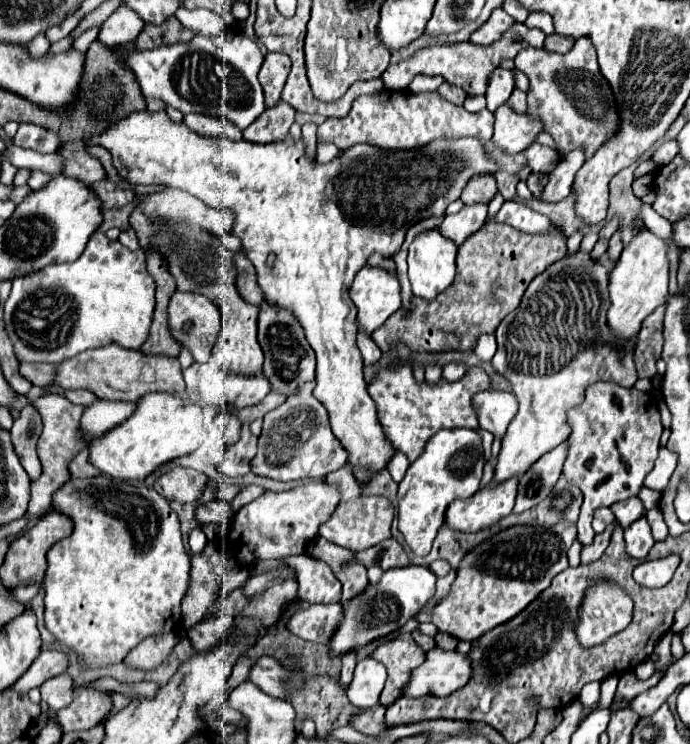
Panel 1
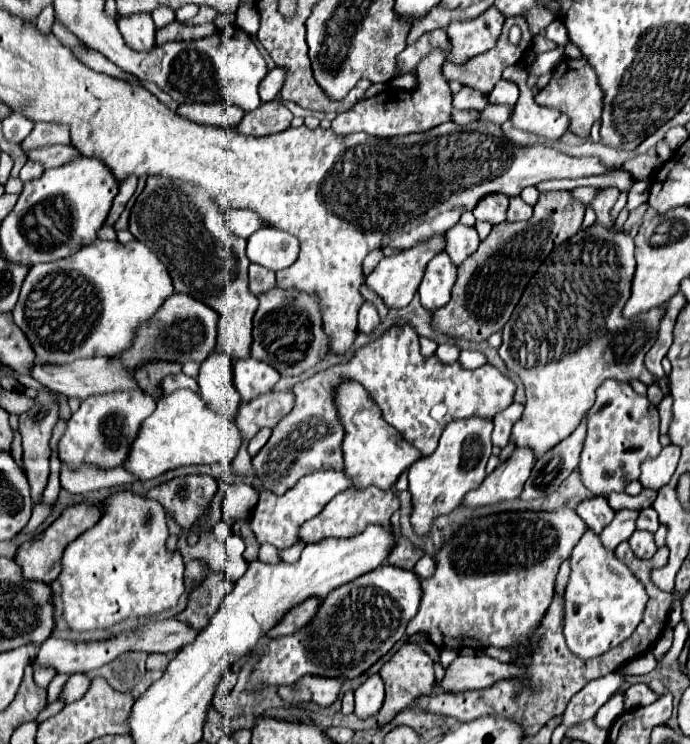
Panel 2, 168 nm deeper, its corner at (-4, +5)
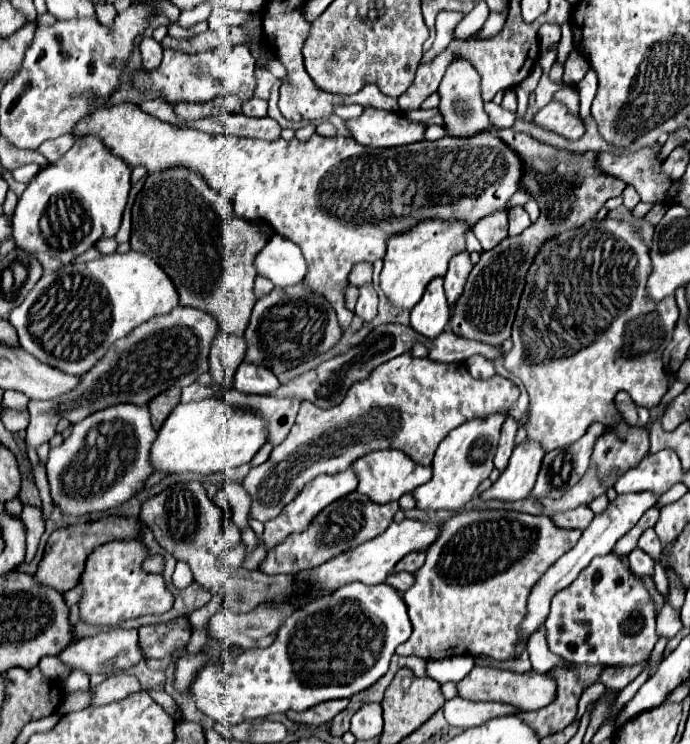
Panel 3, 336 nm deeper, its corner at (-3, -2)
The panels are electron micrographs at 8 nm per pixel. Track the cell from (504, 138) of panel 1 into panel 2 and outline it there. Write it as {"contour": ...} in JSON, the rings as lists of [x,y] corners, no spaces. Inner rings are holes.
{"contour":[[[515,64],[511,68],[505,68],[502,79],[520,79],[518,82],[521,96],[513,108],[513,126],[549,138],[549,140],[559,140],[567,128],[569,128],[569,118],[553,108],[543,108],[533,100],[533,90],[527,86],[528,73],[523,64]]]}

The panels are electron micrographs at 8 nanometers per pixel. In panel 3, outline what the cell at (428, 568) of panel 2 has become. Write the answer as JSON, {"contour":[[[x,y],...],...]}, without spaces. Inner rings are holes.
{"contour":[[[396,573],[396,575],[388,575],[388,579],[386,579],[386,583],[390,583],[392,587],[396,587],[398,591],[408,591],[410,587],[412,587],[412,583],[414,583],[414,575],[412,573]]]}

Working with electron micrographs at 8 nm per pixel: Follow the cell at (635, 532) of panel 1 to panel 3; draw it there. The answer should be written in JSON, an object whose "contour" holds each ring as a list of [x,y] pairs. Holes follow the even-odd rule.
{"contour":[[[636,547],[636,549],[628,555],[628,559],[630,559],[630,569],[632,569],[632,573],[634,573],[636,577],[652,575],[652,573],[654,573],[652,557],[650,557],[650,555],[646,555],[646,551],[642,551],[642,549],[638,549],[638,547]]]}

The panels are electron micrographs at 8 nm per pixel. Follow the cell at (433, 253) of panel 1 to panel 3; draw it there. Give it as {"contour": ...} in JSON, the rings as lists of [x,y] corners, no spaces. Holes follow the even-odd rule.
{"contour":[[[442,277],[432,279],[410,315],[410,327],[430,339],[440,335],[450,319],[450,305],[442,283]]]}

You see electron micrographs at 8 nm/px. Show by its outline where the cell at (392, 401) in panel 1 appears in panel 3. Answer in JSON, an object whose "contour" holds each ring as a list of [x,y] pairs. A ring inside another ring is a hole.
{"contour":[[[402,353],[372,369],[366,379],[352,383],[340,405],[322,409],[312,401],[302,401],[300,413],[288,437],[272,449],[268,461],[252,467],[244,479],[244,487],[252,497],[250,515],[260,519],[262,523],[274,519],[310,479],[322,473],[342,473],[350,467],[352,461],[372,449],[400,449],[416,463],[432,465],[434,451],[438,443],[448,435],[448,431],[470,421],[472,417],[506,413],[518,401],[518,397],[520,389],[510,379],[504,379],[500,375],[494,375],[492,379],[474,379],[472,375],[468,375],[468,371],[464,371],[464,363],[438,363],[430,357],[418,359],[410,353]]]}

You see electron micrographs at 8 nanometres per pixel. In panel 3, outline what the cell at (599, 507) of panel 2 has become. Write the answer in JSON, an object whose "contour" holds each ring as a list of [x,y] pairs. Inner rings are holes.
{"contour":[[[580,505],[572,511],[552,515],[552,521],[564,529],[584,529],[588,527],[588,523],[592,523],[592,519],[594,519],[594,513],[588,505]]]}

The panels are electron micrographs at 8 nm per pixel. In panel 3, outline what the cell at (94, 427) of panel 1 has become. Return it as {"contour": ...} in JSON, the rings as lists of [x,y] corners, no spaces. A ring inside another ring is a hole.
{"contour":[[[118,403],[74,423],[70,437],[60,447],[50,449],[50,459],[46,461],[54,503],[68,515],[104,511],[124,503],[140,491],[142,481],[152,473],[148,453],[154,439],[156,431],[150,423],[148,407],[134,403]],[[92,427],[98,427],[100,433],[98,447],[86,445],[86,435]]]}

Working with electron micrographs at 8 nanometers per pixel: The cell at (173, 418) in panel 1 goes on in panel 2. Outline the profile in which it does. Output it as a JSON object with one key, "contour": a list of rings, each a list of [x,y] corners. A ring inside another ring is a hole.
{"contour":[[[177,390],[163,396],[157,402],[153,416],[143,422],[139,436],[131,446],[125,468],[139,480],[149,480],[181,466],[215,464],[223,460],[233,462],[241,448],[241,442],[243,436],[233,420],[213,412],[197,392]]]}

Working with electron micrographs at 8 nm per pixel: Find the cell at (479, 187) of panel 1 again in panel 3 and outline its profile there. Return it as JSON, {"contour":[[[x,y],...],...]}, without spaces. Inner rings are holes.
{"contour":[[[498,211],[496,215],[488,215],[484,219],[480,219],[480,223],[476,223],[472,227],[476,239],[480,241],[482,249],[492,249],[496,243],[500,243],[500,239],[504,239],[508,235],[508,219],[506,219],[506,211]]]}

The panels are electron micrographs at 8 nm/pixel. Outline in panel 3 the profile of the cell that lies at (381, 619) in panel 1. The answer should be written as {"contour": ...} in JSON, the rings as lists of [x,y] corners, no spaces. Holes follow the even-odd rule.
{"contour":[[[348,583],[348,587],[340,587],[332,595],[318,597],[304,607],[298,607],[298,611],[280,627],[278,637],[270,647],[248,649],[230,663],[206,665],[192,685],[192,697],[202,713],[228,727],[270,713],[286,713],[288,709],[304,711],[328,699],[352,697],[374,685],[388,671],[390,657],[396,647],[410,637],[410,633],[412,623],[408,607],[398,589],[388,583]]]}

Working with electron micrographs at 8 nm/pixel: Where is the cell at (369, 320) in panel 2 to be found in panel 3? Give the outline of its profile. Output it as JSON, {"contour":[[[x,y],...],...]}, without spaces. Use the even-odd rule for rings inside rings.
{"contour":[[[370,283],[360,287],[360,299],[358,299],[356,309],[354,309],[356,315],[362,321],[370,323],[376,317],[376,307],[378,307],[378,293],[376,293],[376,289]]]}

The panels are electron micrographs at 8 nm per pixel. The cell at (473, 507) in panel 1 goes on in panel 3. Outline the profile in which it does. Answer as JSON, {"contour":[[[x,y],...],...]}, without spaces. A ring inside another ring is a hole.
{"contour":[[[524,441],[520,443],[512,457],[508,467],[500,473],[498,481],[486,491],[480,493],[482,501],[498,499],[498,501],[520,501],[526,499],[534,487],[540,463],[542,463],[544,451],[540,443]]]}

